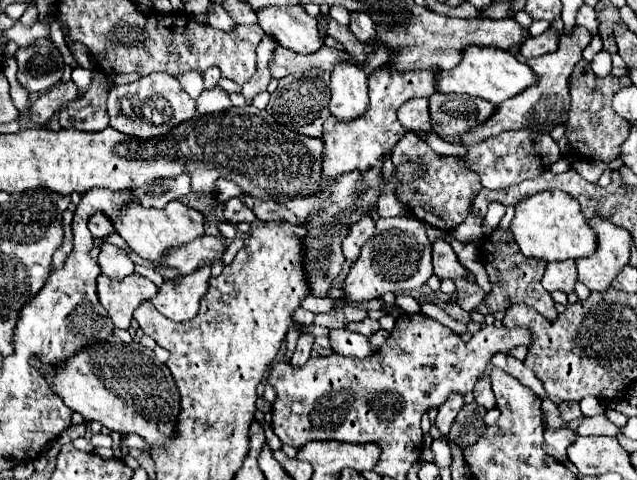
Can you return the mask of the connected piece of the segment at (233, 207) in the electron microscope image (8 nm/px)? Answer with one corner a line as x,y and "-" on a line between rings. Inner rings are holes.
234,197
232,201
222,203
222,211
224,211
224,219
232,225
238,225
242,221
246,223
254,223
254,213
244,205
244,201
240,201
238,197

